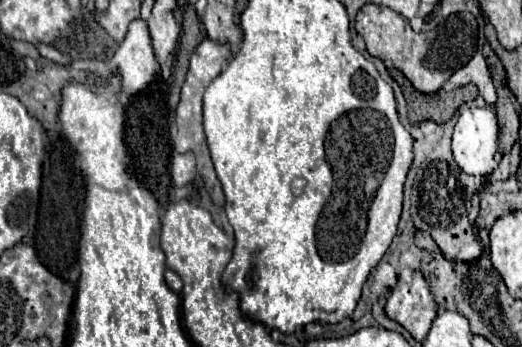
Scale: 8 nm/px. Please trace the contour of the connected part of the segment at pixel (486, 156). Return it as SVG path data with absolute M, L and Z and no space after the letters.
M473 102L463 104L459 109L458 122L454 126L454 136L452 136L452 154L456 164L462 168L466 174L492 174L496 168L496 154L498 148L498 120L494 111L488 105L484 107L474 107Z

